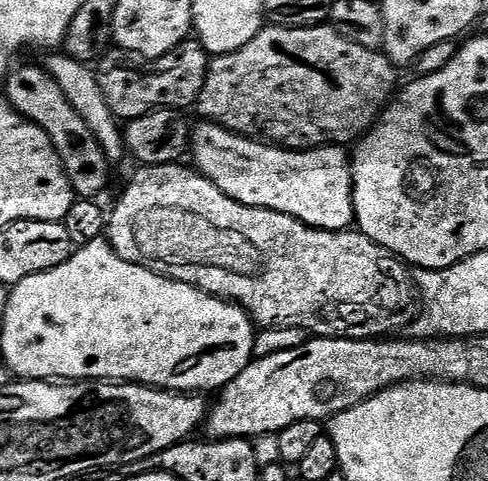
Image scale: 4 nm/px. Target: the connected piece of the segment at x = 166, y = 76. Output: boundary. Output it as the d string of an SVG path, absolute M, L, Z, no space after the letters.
M188 39L181 42L175 48L174 53L166 53L152 61L147 60L145 57L137 57L122 51L108 51L97 62L97 78L101 94L104 95L109 111L112 112L114 118L126 123L146 113L152 113L154 109L187 111L190 105L192 108L198 102L201 95L201 87L205 87L208 64L209 54L207 50L199 44L198 40Z

